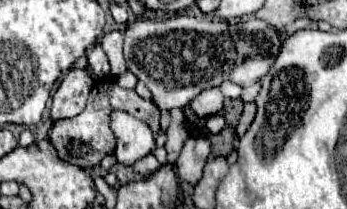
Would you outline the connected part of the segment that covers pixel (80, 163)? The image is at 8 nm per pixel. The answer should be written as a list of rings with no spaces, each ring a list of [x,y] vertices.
[[[96,81],[92,91],[90,91],[86,109],[72,119],[62,119],[62,121],[54,123],[54,127],[50,131],[50,141],[54,143],[54,147],[58,151],[58,157],[62,161],[68,161],[76,167],[86,169],[86,167],[98,165],[100,159],[106,153],[114,151],[116,137],[110,129],[110,111],[112,109],[122,109],[122,111],[128,111],[128,113],[136,115],[138,119],[146,121],[152,131],[160,129],[160,111],[158,111],[154,101],[142,99],[134,89],[122,89],[114,81]]]

